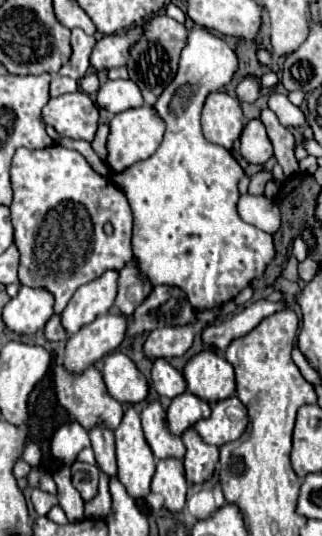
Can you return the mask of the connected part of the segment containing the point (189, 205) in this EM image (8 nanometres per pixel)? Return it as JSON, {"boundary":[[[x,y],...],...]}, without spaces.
{"boundary":[[[195,26],[187,32],[185,46],[181,50],[179,72],[171,86],[155,102],[155,110],[165,120],[167,130],[159,150],[147,158],[115,174],[115,184],[127,194],[133,210],[133,254],[139,258],[139,270],[151,278],[151,284],[179,286],[187,292],[189,302],[195,310],[211,310],[233,300],[251,280],[259,278],[265,266],[273,260],[273,236],[247,224],[237,214],[239,190],[237,184],[243,178],[243,168],[231,156],[229,150],[211,144],[201,132],[201,108],[211,92],[217,92],[239,68],[239,58],[235,50],[225,42],[225,38]]]}

